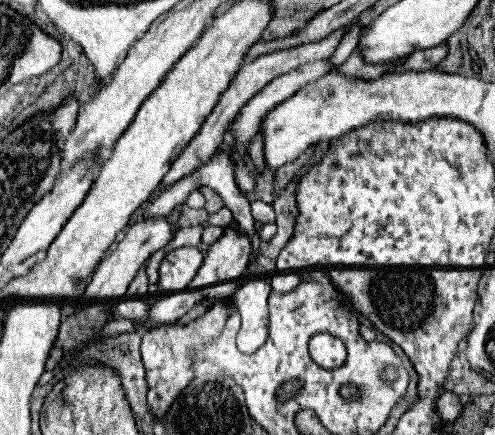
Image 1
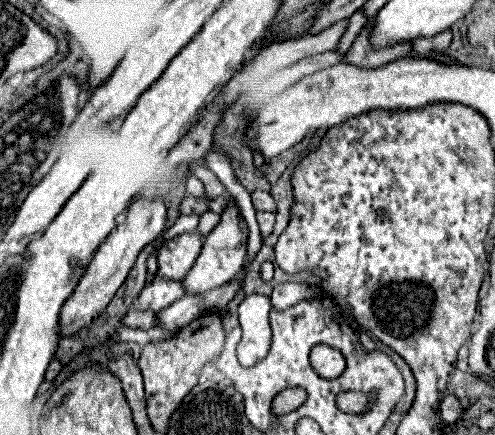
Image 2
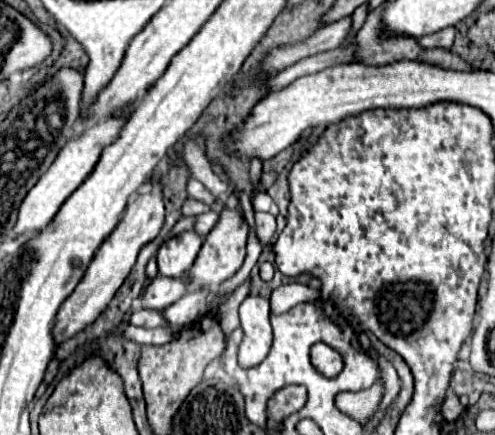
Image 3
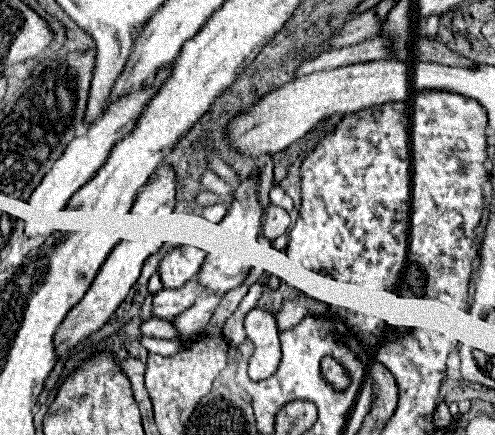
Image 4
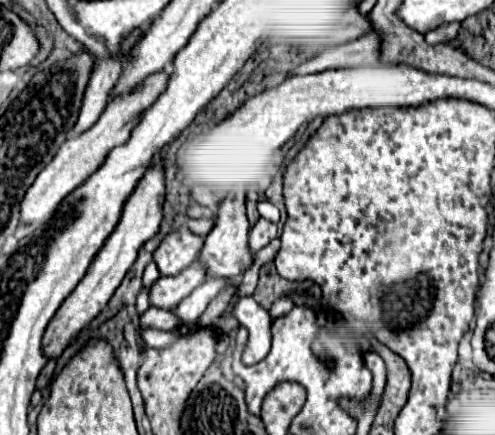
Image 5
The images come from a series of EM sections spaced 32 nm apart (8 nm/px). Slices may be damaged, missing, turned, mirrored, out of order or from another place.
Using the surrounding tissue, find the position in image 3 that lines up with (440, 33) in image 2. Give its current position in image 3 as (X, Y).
(440, 33)

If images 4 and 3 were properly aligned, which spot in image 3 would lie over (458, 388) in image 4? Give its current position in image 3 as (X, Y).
(468, 379)

